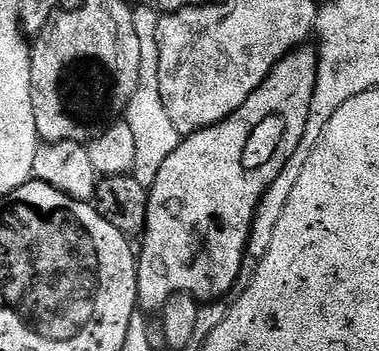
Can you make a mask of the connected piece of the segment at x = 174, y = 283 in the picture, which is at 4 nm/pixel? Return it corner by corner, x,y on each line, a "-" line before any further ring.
304,43
292,49
233,115
196,133
186,134
173,155
165,159
161,171
157,171
157,179
149,186
147,228
141,234
143,250
140,248
137,253
139,309
144,314
158,314
174,293
188,293
196,302
204,303
225,296
234,287
245,266
247,241
251,238
251,224
259,201
273,179
287,166
303,138
318,66
319,55
314,44

